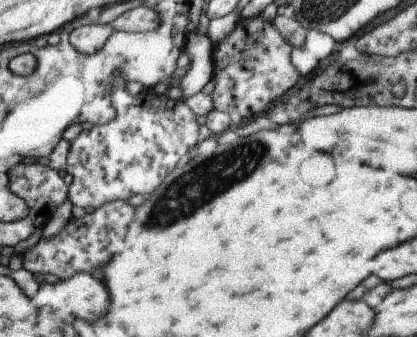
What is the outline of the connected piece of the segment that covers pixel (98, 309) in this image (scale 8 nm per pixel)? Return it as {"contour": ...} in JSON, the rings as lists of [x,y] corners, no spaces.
{"contour":[[[78,273],[67,281],[43,283],[33,303],[39,308],[51,307],[56,313],[63,309],[64,314],[83,321],[95,321],[97,313],[101,317],[109,307],[109,293],[103,283],[90,273]]]}

